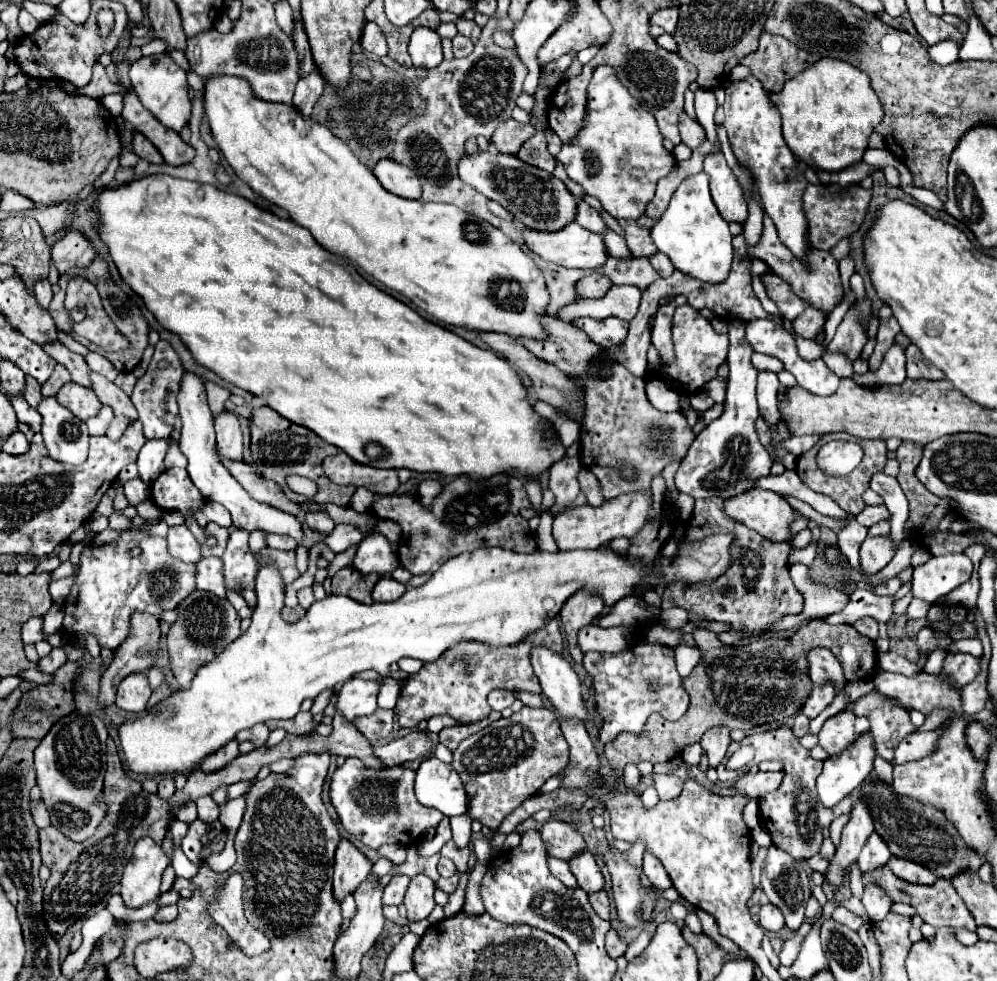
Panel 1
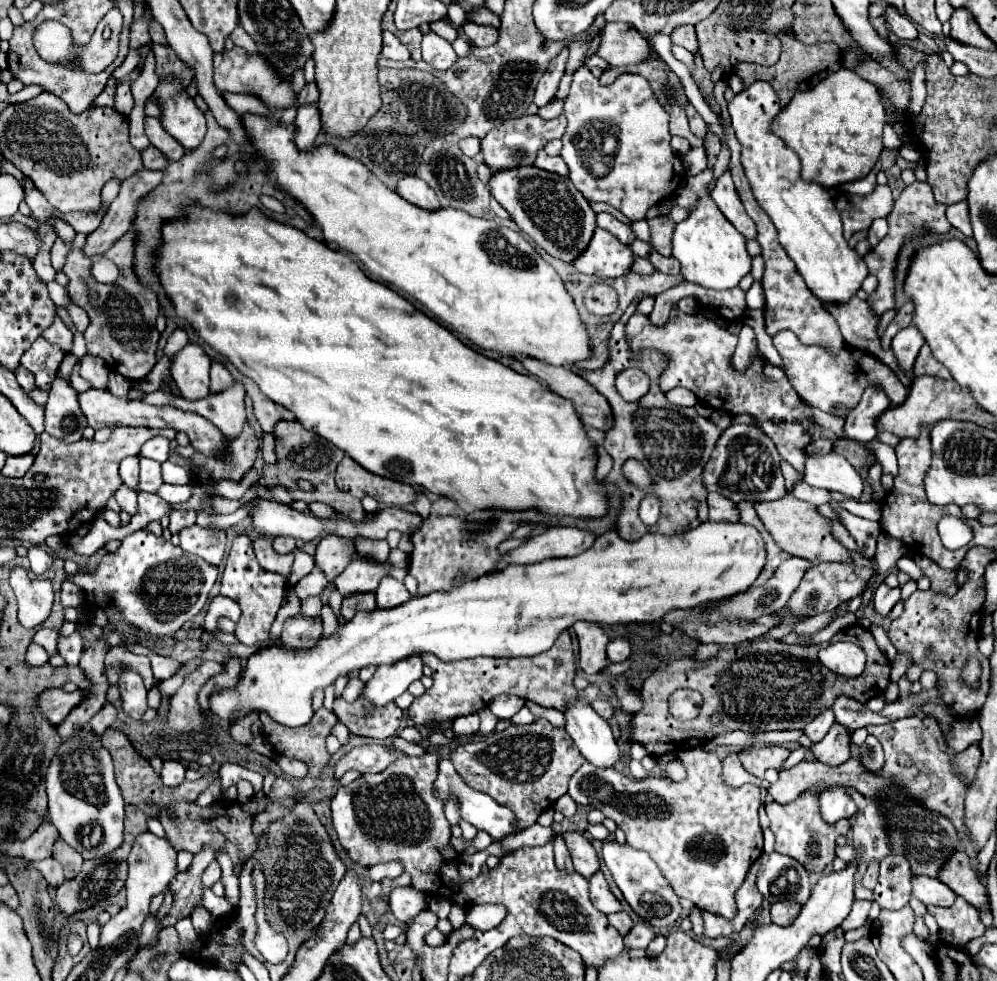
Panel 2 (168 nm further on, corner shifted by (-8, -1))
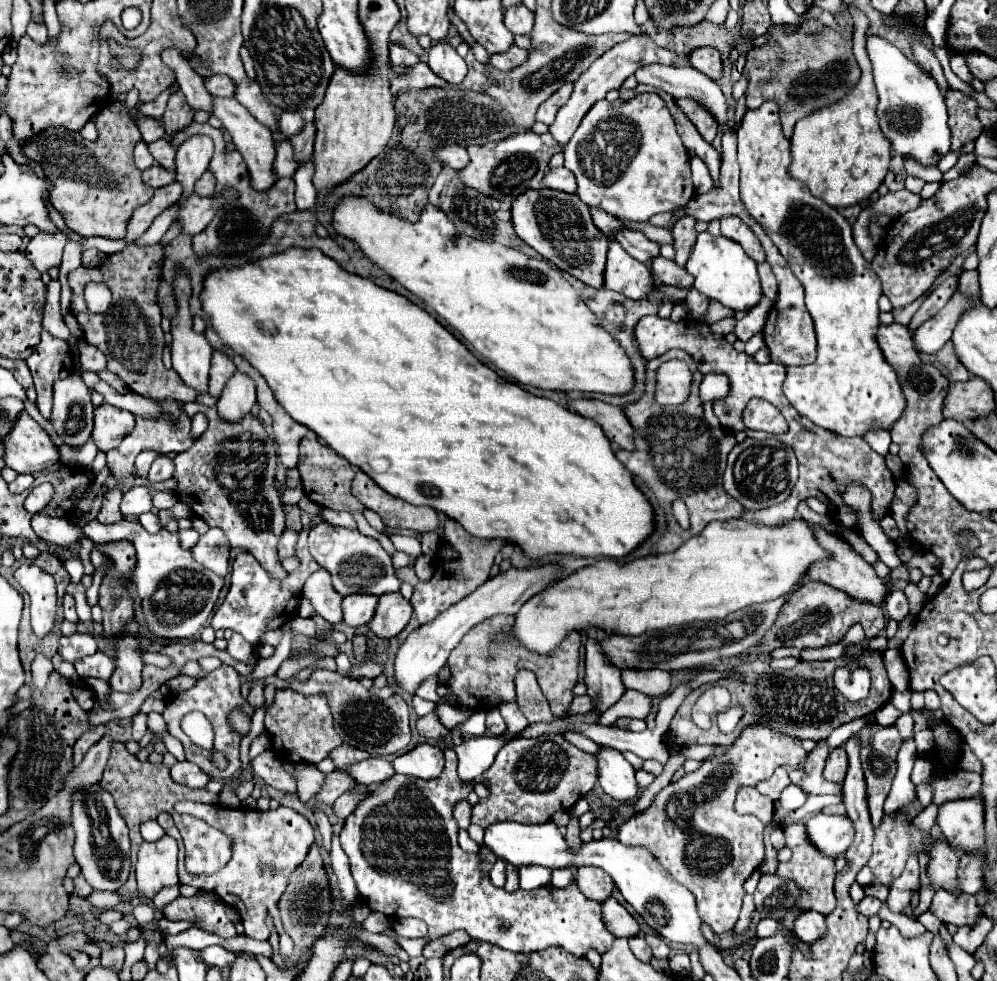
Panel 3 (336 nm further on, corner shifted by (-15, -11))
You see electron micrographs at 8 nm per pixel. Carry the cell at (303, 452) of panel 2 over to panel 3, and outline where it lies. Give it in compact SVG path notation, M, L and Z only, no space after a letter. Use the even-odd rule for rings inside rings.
M303 438L299 442L299 464L297 470L301 474L303 480L303 490L307 494L307 498L323 508L331 508L331 510L347 510L347 512L363 512L365 506L359 504L359 500L353 498L349 484L355 476L351 464L339 456L335 450L331 450L329 446L325 448L325 444L321 444L319 440L309 440Z

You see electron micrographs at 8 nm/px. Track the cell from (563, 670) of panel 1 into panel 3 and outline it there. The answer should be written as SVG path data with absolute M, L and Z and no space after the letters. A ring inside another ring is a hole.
M599 746L597 752L597 772L599 784L615 800L627 802L637 794L635 768L625 760L625 756L609 746Z

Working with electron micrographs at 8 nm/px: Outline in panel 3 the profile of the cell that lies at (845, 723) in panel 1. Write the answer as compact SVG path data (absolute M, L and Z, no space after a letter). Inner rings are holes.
M843 746L839 748L833 748L829 752L829 758L827 758L827 764L825 764L825 772L823 776L831 782L843 782L843 776L847 774L847 768L849 768L849 762L847 762L847 752Z

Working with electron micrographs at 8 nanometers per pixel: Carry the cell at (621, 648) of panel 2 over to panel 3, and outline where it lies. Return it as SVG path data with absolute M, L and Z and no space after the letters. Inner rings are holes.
M623 668L621 670L621 680L625 688L639 690L647 696L663 696L671 688L671 678L669 672L651 668L651 670L633 670L633 668Z

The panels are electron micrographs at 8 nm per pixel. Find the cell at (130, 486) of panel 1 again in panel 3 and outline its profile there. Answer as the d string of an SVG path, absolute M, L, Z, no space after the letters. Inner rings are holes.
M147 450L147 452L141 452L141 454L137 456L137 460L135 460L137 484L147 484L147 472L149 472L149 466L151 466L151 462L155 460L157 454L159 454L159 452L151 452L151 450Z

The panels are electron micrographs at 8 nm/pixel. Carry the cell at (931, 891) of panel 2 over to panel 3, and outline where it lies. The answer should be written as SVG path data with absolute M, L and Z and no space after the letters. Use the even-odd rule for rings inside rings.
M939 888L933 896L929 912L935 914L941 922L951 922L955 926L969 926L975 924L977 916L981 916L979 906L975 904L973 896L951 896L951 892Z

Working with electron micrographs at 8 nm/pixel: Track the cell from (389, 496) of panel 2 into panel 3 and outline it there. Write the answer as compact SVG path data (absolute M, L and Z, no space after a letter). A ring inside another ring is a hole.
M361 470L355 474L351 482L351 492L365 508L377 512L383 518L385 526L411 528L419 534L439 528L439 516L433 508L413 506L401 498L391 496Z

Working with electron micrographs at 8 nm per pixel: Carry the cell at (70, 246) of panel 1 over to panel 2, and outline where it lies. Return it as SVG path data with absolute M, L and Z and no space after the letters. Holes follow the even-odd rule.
M142 170L122 182L118 196L114 198L110 210L102 218L102 224L98 226L96 232L88 236L88 242L84 246L86 256L104 254L124 232L132 228L136 220L138 200L148 196L162 182L162 176L164 176L162 172Z

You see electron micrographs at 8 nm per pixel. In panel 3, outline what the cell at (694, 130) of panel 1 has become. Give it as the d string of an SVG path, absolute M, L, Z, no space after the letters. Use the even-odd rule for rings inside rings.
M677 100L677 106L683 108L683 112L687 114L687 118L695 124L695 128L699 130L699 134L707 140L707 142L713 142L715 134L717 134L717 124L715 124L715 118L711 118L711 114L703 108L703 106L697 106L695 102L691 100Z

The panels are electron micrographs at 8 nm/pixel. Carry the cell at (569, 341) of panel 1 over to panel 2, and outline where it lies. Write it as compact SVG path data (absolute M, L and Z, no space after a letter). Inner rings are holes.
M638 294L634 298L634 302L626 308L622 318L616 322L616 326L612 328L610 362L602 370L582 374L582 378L588 380L610 402L612 412L614 412L614 428L608 430L606 438L604 438L604 450L612 456L614 466L604 482L620 486L626 494L624 496L624 510L620 512L620 520L618 520L618 534L624 540L638 540L640 536L644 536L648 532L656 532L656 534L664 534L664 536L684 534L708 520L708 504L706 504L708 492L704 490L702 470L704 470L720 434L722 434L722 430L716 424L702 418L694 408L680 408L680 406L674 406L666 400L664 392L658 386L658 378L668 366L668 354L660 354L660 350L642 348L638 352L638 356L634 356L634 350L628 344L624 328L626 328L628 318L636 310L636 302L640 302L642 298L644 298L644 294ZM632 366L642 368L650 376L650 384L652 384L650 392L646 396L642 396L642 400L638 400L638 402L626 402L614 386L618 372L632 368ZM628 458L642 462L642 466L648 470L648 474L652 478L652 492L658 494L662 500L660 520L654 526L642 524L642 520L638 516L640 502L648 492L634 488L624 478L622 464Z

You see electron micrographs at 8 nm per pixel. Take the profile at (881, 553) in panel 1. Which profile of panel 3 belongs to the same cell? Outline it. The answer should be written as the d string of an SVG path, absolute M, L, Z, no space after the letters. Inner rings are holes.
M807 580L789 598L789 602L781 608L773 628L759 642L759 652L773 652L775 648L781 648L781 646L797 646L797 648L825 646L825 644L841 640L843 634L847 632L847 628L855 622L863 624L867 638L879 636L879 632L885 628L883 608L875 606L871 602L855 600L853 596L849 596L843 590L837 590L829 584Z

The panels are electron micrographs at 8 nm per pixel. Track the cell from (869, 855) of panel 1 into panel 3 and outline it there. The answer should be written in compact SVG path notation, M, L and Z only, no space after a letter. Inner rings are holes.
M865 896L859 904L857 904L857 908L859 908L859 912L863 912L865 916L875 916L877 914L877 910L881 908L881 900L879 898L873 898L873 896Z

